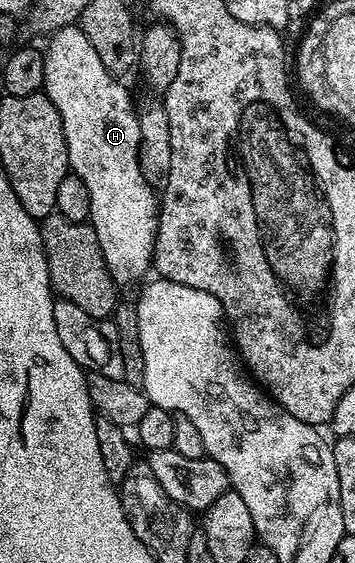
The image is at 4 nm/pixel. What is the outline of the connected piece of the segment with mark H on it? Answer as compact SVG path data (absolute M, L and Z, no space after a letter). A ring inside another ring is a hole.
M79 25L64 26L62 29L55 31L47 39L48 46L43 47L44 63L46 64L46 76L44 77L43 93L47 94L48 99L54 104L54 108L58 108L58 116L62 116L62 132L66 136L66 148L68 149L68 165L71 173L78 176L78 180L82 180L82 184L86 184L86 192L90 192L90 212L88 217L90 225L94 228L94 232L98 236L98 244L102 244L102 252L104 259L108 265L108 271L112 273L112 278L116 281L117 287L124 288L131 282L136 282L143 276L147 270L153 269L152 265L152 249L156 243L156 224L158 221L158 194L154 191L153 183L148 182L146 176L143 175L142 168L139 167L139 120L137 111L132 111L132 98L128 95L128 90L123 86L121 79L117 75L111 74L106 68L106 64L102 64L102 59L98 56L98 52L94 52L94 47L90 45L90 40L86 40L86 32L82 32Z

